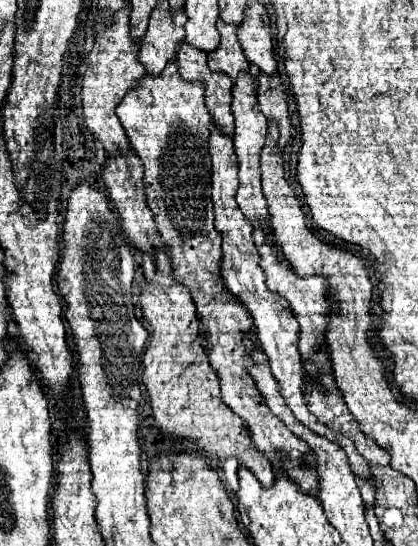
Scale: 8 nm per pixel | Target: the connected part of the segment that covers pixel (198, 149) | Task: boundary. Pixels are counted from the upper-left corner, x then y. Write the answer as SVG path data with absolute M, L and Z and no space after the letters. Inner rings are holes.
M170 61L164 67L164 73L156 77L144 75L138 85L126 93L116 113L130 145L142 159L146 203L154 213L160 237L168 247L172 277L190 291L196 305L200 331L206 335L208 361L220 379L222 401L246 421L254 445L276 467L284 467L300 489L316 495L318 477L312 449L308 449L304 441L292 435L286 425L274 413L270 413L270 409L264 405L264 397L256 393L256 385L252 385L250 377L246 375L244 365L248 365L248 349L252 349L252 345L248 345L248 335L244 331L252 327L252 317L244 305L224 289L222 279L218 277L222 263L222 239L214 227L210 199L210 113L204 105L204 83L182 81L176 63ZM282 455L286 455L284 463L278 461Z

